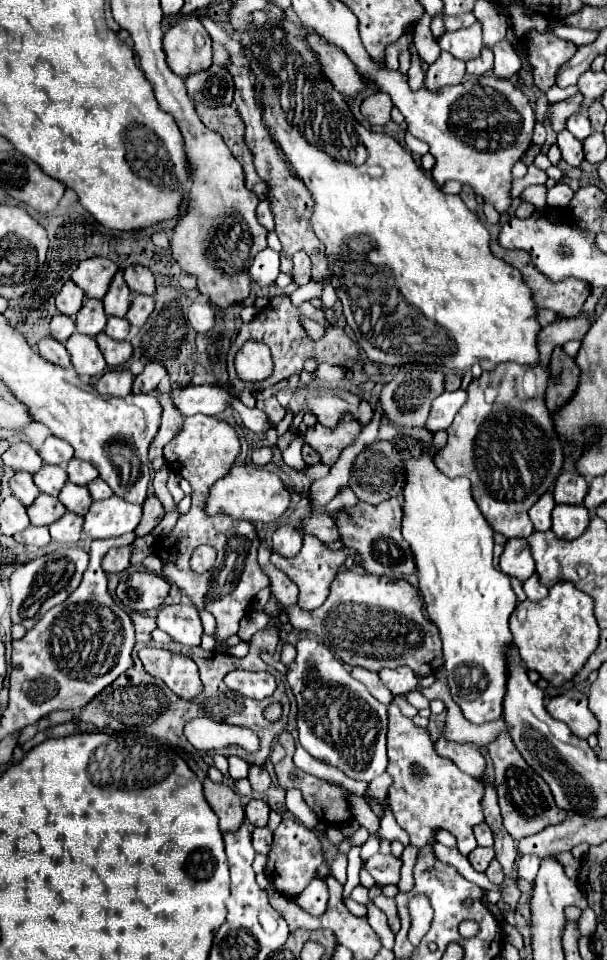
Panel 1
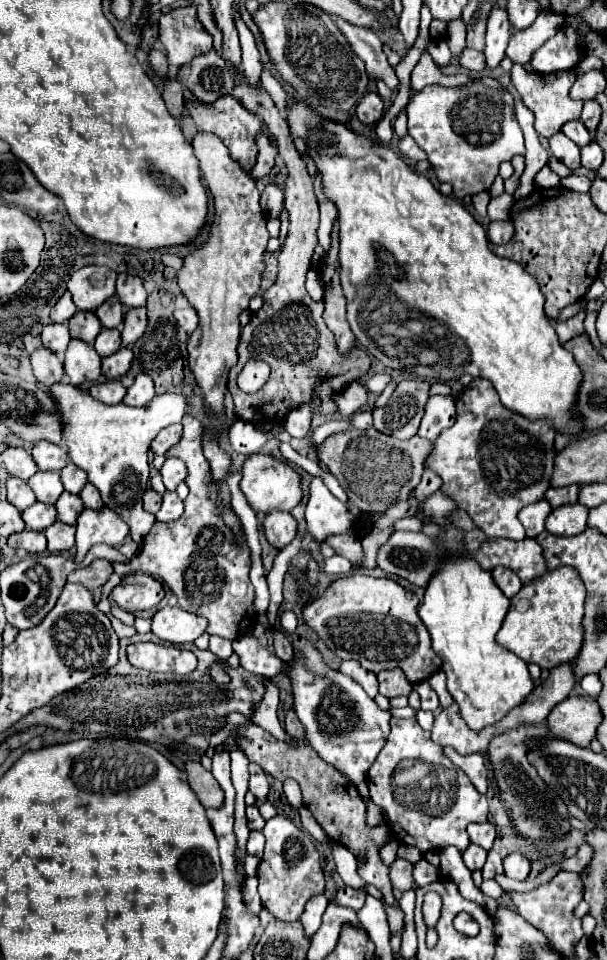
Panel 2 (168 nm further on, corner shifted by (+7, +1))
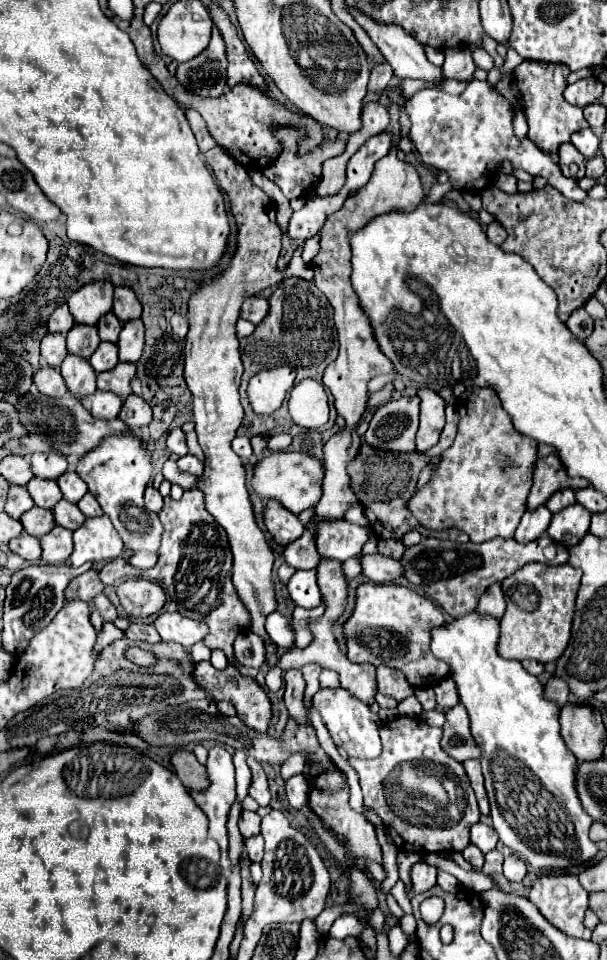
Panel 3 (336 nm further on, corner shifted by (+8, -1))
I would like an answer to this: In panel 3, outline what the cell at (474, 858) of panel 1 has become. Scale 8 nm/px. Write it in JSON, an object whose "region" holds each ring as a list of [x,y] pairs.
{"region":[[[468,845],[464,851],[462,851],[462,855],[464,855],[464,859],[468,861],[468,863],[472,863],[474,865],[474,869],[482,869],[482,865],[484,865],[484,853],[476,847],[476,845]]]}

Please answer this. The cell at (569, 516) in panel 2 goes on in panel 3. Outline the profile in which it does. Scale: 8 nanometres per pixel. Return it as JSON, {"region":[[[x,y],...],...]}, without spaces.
{"region":[[[574,503],[566,507],[564,511],[558,511],[556,515],[552,515],[552,521],[546,533],[554,541],[570,547],[570,545],[580,543],[580,539],[588,533],[588,527],[590,527],[588,509],[584,509],[580,503]]]}

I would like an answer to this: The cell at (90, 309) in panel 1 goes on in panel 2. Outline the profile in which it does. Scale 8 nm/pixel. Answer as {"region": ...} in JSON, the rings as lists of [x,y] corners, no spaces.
{"region":[[[77,311],[71,319],[69,319],[69,331],[71,331],[71,337],[73,339],[81,339],[85,343],[93,343],[97,333],[101,331],[101,325],[95,317],[95,313],[83,313],[83,311]]]}

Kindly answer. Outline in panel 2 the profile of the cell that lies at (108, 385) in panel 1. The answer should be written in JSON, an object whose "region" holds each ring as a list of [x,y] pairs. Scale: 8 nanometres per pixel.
{"region":[[[101,381],[101,383],[95,383],[91,389],[89,389],[89,395],[93,395],[93,399],[105,403],[105,405],[115,405],[115,403],[121,403],[123,397],[125,397],[125,387],[121,385],[121,381]]]}

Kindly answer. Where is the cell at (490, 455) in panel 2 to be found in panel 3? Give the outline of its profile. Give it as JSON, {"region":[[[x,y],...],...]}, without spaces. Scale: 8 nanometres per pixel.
{"region":[[[468,387],[456,399],[454,407],[460,417],[458,435],[452,447],[440,455],[440,463],[432,471],[432,479],[412,497],[410,511],[424,527],[434,531],[456,527],[464,531],[472,543],[484,543],[494,537],[510,539],[526,511],[526,495],[532,487],[532,473],[538,461],[538,443],[512,427],[510,415],[502,409],[502,403],[492,387]]]}

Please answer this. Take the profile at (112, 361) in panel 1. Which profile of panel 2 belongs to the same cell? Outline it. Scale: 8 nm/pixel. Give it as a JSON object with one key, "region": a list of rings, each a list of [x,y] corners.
{"region":[[[129,347],[119,349],[117,353],[103,359],[103,377],[121,379],[131,369],[131,361],[133,361],[133,351]]]}

